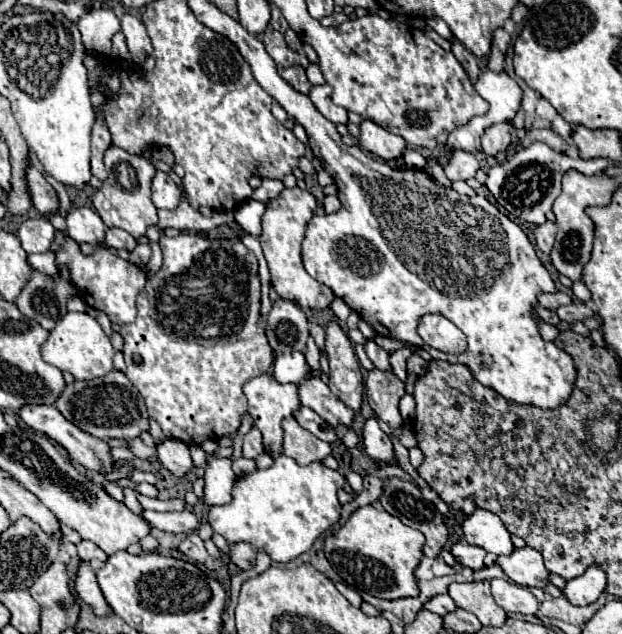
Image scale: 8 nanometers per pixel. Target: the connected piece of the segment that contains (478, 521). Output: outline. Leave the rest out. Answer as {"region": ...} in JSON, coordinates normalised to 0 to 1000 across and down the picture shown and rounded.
{"region":[[[765,804],[756,811],[743,826],[743,836],[752,858],[772,861],[797,877],[817,877],[826,868],[820,839],[814,836],[810,823],[804,823],[804,817],[785,804]]]}

